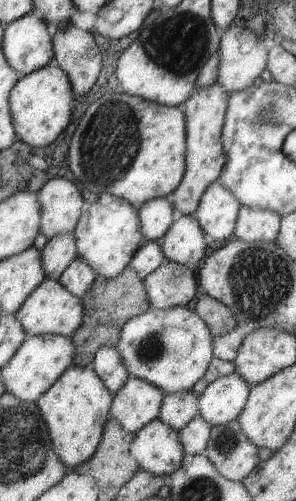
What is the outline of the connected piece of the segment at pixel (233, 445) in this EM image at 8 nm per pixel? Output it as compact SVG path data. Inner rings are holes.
M236 419L211 427L204 455L231 481L241 481L260 462L258 447L243 435Z

